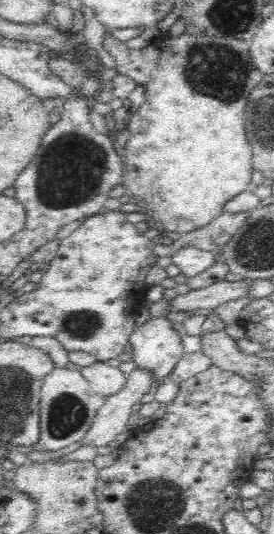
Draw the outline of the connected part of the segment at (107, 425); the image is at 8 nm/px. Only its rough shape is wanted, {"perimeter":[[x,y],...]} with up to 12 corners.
{"perimeter":[[136,367],[105,398],[81,443],[125,437],[128,419],[152,392],[153,371]]}

